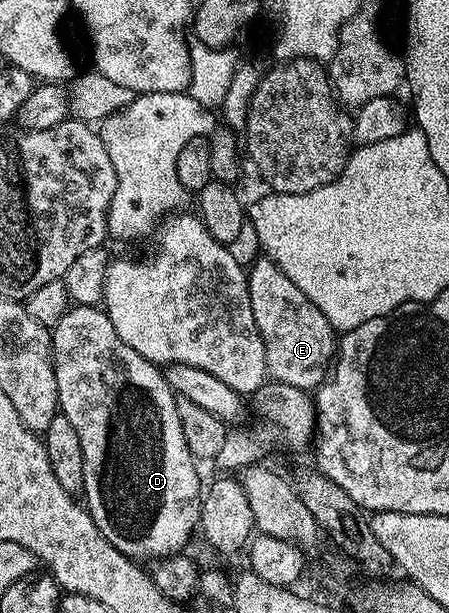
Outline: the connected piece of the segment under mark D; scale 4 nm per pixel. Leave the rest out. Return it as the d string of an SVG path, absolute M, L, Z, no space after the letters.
M79 305L71 307L63 315L63 319L59 319L59 323L54 325L53 334L53 363L55 371L55 380L58 383L58 406L60 412L64 413L67 419L71 419L71 423L75 426L75 432L79 435L79 443L83 443L83 483L85 488L83 490L83 504L89 510L91 519L95 523L95 527L99 527L99 531L103 535L103 539L107 539L107 543L111 543L111 547L115 547L123 555L133 558L138 563L152 563L158 558L170 557L173 554L180 554L185 544L189 541L189 536L195 533L201 520L201 498L203 496L203 483L201 485L201 477L197 474L198 462L195 460L192 451L187 447L187 439L183 439L183 427L179 427L179 411L177 410L177 397L169 384L165 382L165 374L158 366L154 365L152 361L143 359L143 355L139 355L139 351L135 351L131 347L127 347L127 343L123 343L123 339L119 339L119 331L115 331L115 327L111 327L111 319L106 315L104 308L94 307L91 305Z

